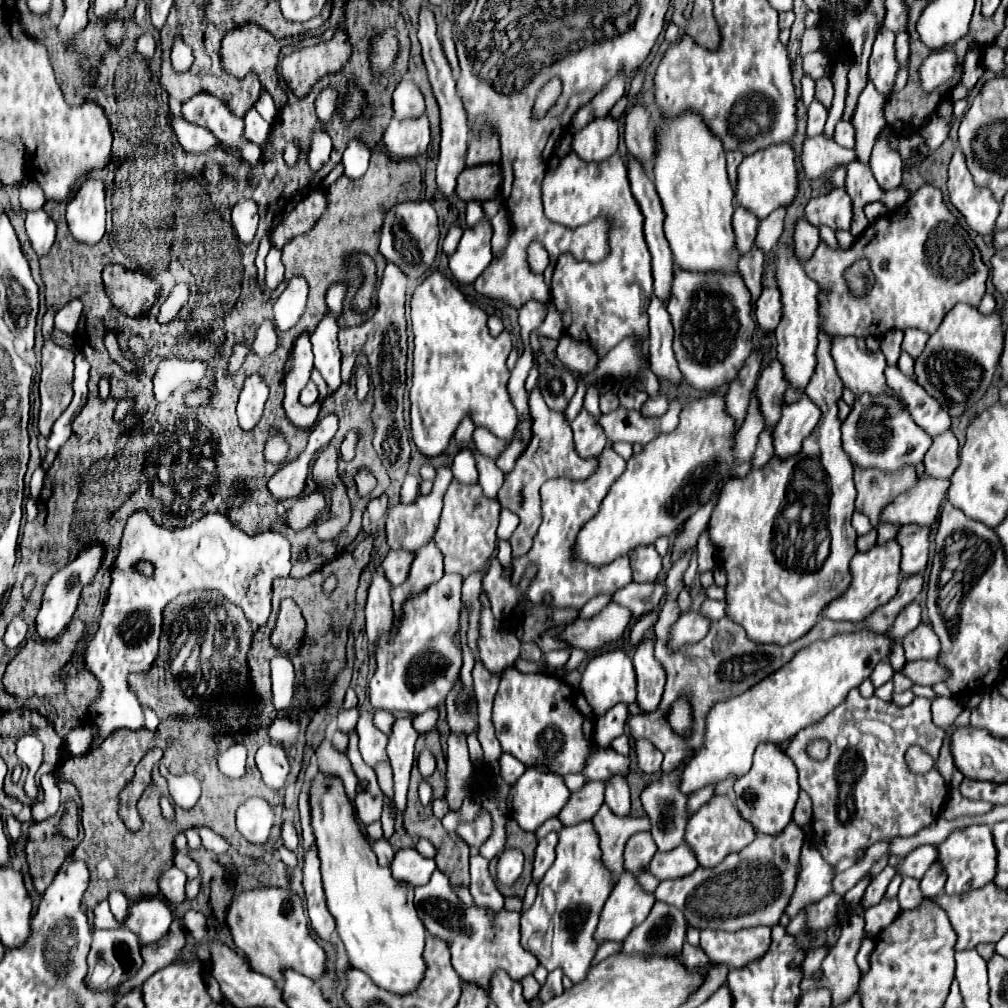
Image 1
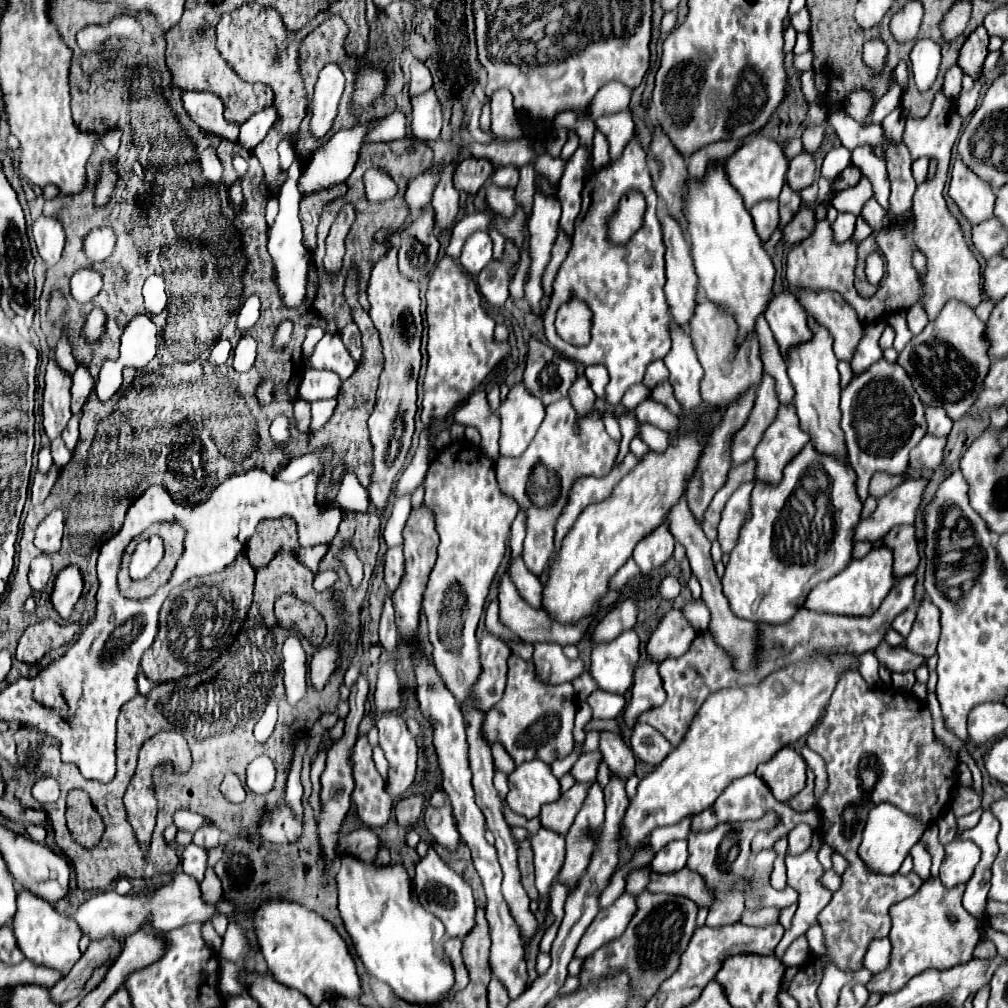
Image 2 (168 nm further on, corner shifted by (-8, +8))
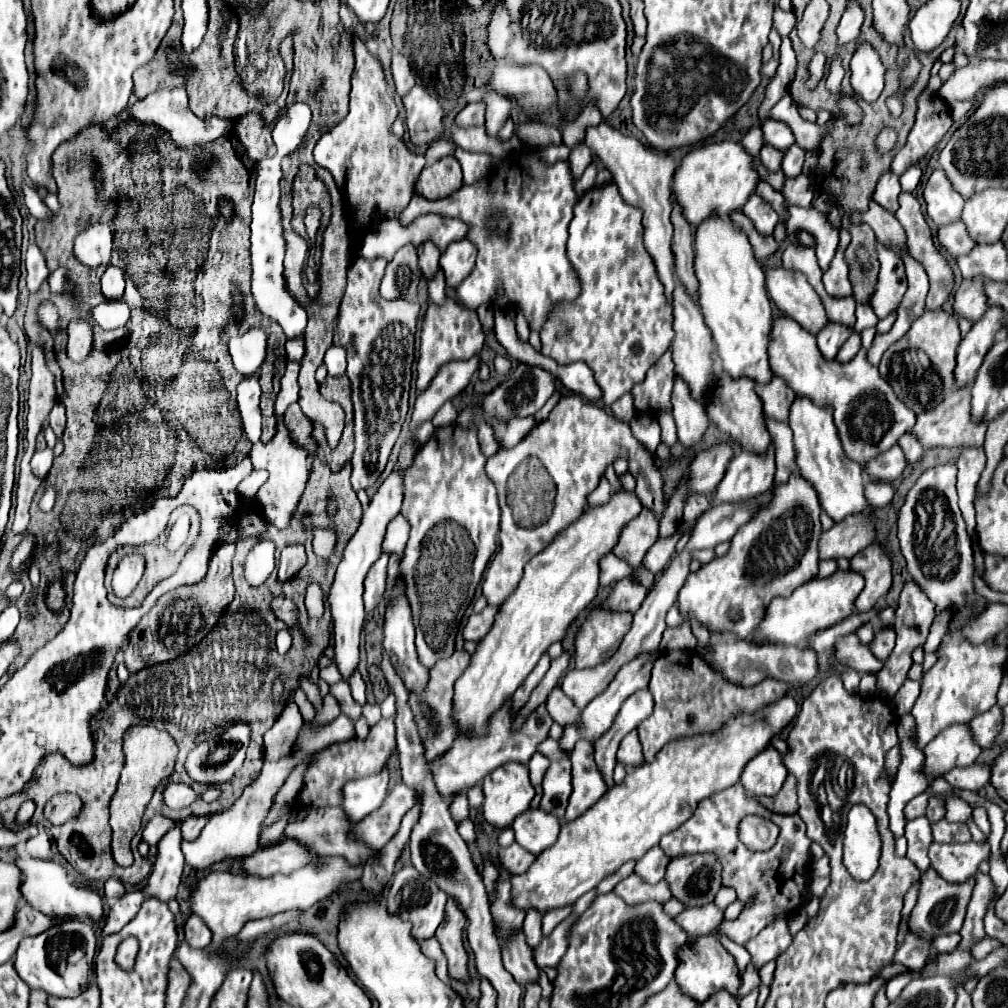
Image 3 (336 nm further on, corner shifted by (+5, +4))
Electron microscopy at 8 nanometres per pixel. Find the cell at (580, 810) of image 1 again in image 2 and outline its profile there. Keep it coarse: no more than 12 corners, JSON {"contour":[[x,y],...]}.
{"contour":[[577,782],[539,816],[549,830],[565,834],[593,782]]}

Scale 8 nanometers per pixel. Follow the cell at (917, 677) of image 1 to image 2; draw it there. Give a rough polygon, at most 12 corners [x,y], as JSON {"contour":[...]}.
{"contour":[[881,642],[873,652],[891,672],[915,672],[923,656]]}

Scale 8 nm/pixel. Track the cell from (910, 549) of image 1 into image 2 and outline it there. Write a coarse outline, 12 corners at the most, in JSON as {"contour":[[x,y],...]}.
{"contour":[[915,526],[893,528],[883,544],[893,548],[895,576],[919,566]]}

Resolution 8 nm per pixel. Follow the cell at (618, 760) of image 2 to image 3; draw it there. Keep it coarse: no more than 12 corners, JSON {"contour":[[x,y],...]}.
{"contour":[[554,688],[546,698],[546,710],[558,724],[578,720],[580,710]]}

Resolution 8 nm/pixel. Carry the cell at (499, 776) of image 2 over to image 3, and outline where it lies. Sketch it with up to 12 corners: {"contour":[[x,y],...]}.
{"contour":[[530,910],[524,918],[526,940],[536,948],[542,940],[540,914]]}

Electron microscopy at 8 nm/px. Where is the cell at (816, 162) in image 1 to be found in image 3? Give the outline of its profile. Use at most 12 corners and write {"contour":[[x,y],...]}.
{"contour":[[752,126],[740,140],[750,156],[758,156],[764,136]]}

